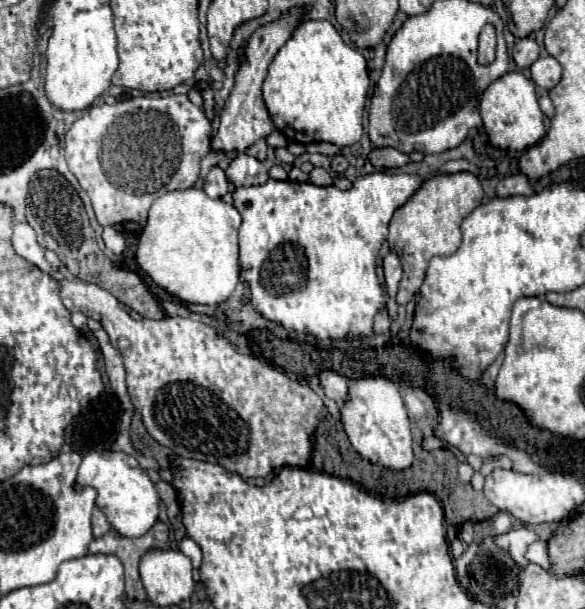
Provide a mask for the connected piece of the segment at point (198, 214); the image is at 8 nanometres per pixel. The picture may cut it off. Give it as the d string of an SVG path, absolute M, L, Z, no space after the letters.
M188 188L176 190L160 196L150 208L148 224L140 234L136 260L140 268L150 274L150 278L170 294L192 302L192 304L210 304L216 306L232 296L238 284L240 266L238 266L238 228L242 224L240 212L224 202L222 198L210 198L204 190Z

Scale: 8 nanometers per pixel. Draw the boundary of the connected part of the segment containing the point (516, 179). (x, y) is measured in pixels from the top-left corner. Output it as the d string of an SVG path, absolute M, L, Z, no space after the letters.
M512 174L512 176L506 176L498 182L498 188L496 188L496 194L498 196L530 196L534 194L534 188L532 188L532 182L528 180L526 174Z

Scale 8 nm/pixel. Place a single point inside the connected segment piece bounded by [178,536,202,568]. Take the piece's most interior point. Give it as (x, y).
(188, 546)

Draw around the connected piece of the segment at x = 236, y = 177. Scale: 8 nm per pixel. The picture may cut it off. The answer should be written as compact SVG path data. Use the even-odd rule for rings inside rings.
M238 154L226 170L226 176L234 186L260 186L268 182L268 168L248 154Z

